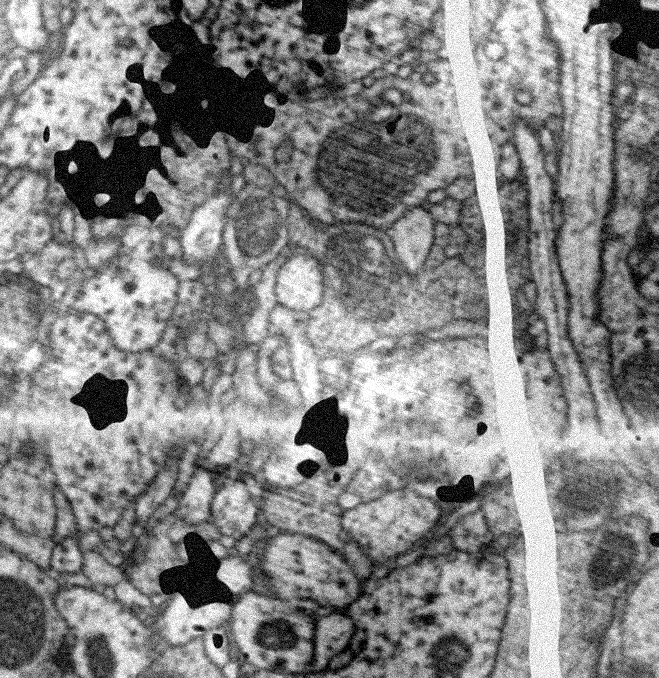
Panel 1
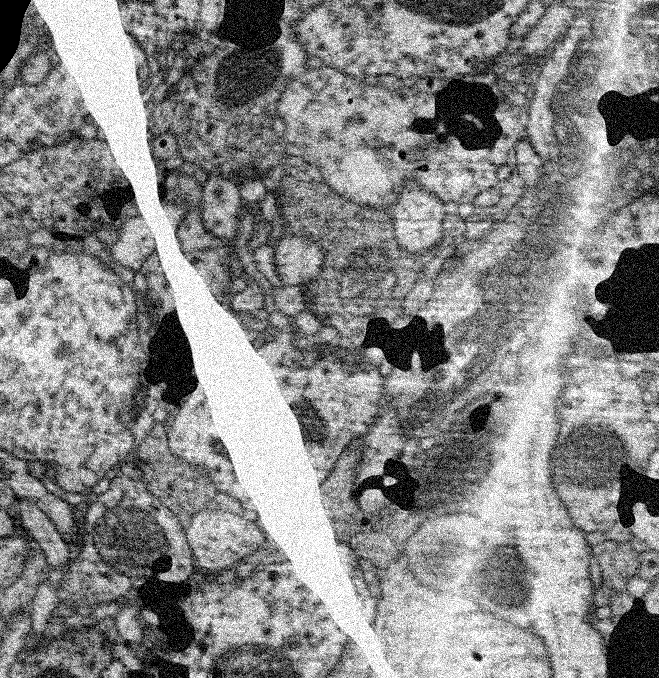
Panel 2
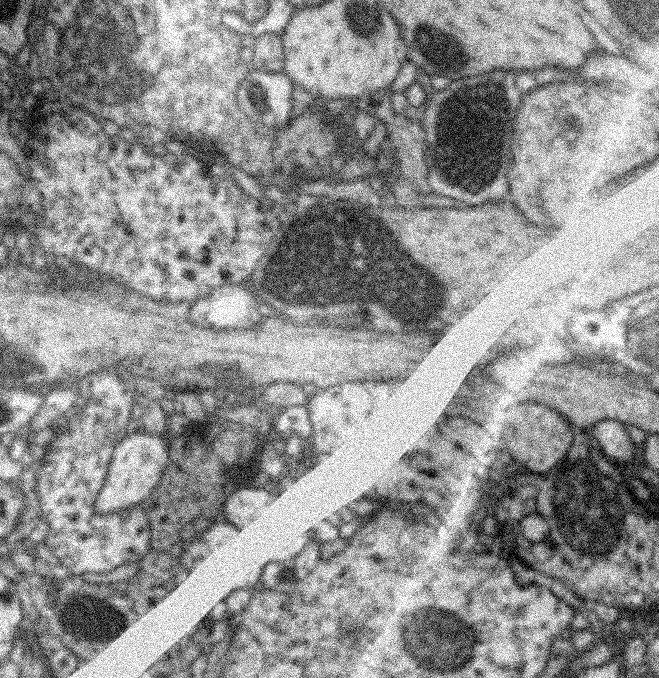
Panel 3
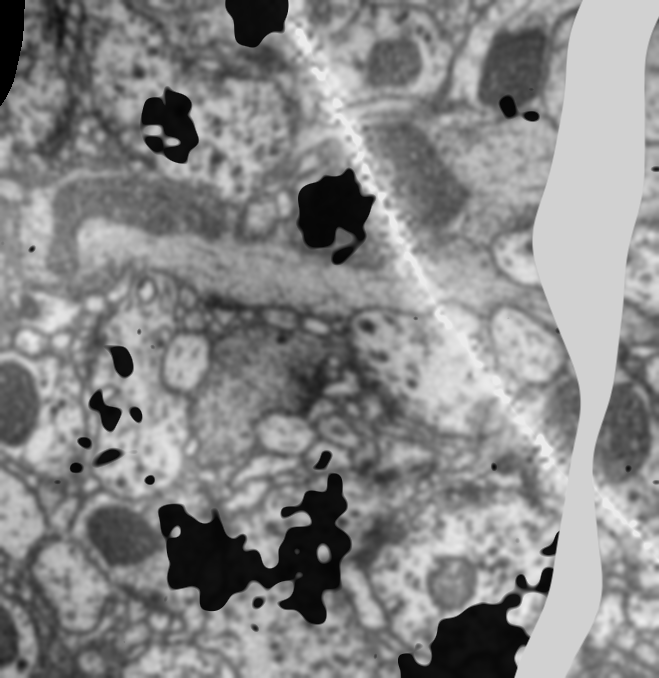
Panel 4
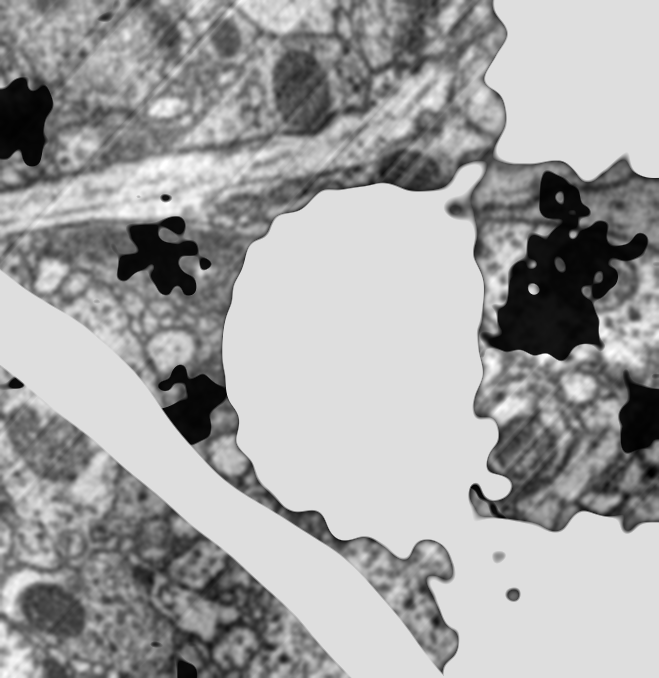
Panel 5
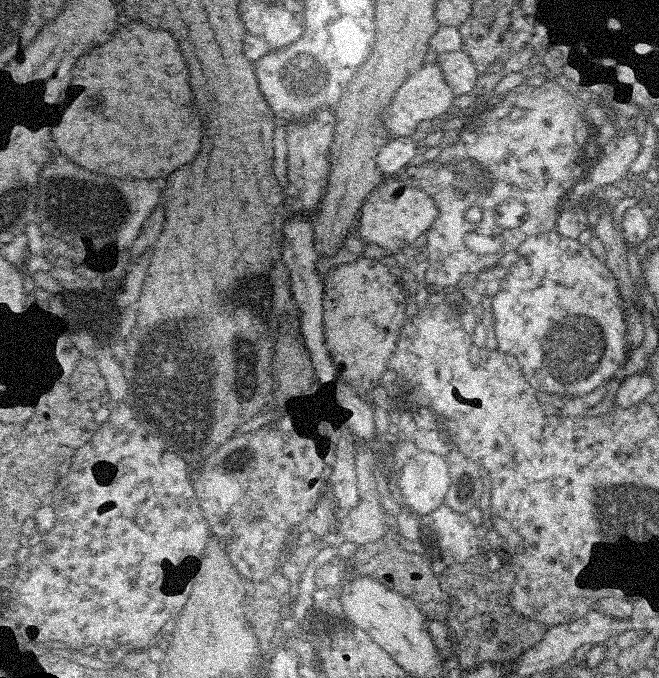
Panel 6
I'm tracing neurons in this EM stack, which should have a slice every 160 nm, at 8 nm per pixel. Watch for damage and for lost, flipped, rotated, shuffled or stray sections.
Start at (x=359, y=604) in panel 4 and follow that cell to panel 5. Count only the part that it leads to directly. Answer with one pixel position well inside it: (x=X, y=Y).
(x=191, y=612)

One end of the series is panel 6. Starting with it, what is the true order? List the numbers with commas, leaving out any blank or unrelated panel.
6, 3, 4, 2, 5, 1

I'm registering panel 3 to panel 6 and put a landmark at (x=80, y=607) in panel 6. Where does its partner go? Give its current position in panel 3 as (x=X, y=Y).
(x=75, y=191)

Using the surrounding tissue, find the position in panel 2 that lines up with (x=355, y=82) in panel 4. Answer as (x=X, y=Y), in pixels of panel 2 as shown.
(x=589, y=415)

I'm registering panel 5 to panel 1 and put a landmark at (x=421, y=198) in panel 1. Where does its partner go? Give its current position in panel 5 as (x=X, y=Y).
(x=143, y=332)

